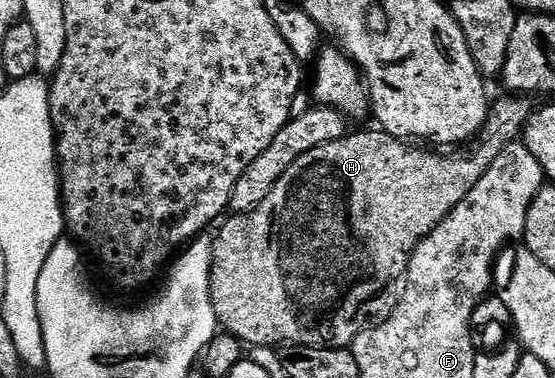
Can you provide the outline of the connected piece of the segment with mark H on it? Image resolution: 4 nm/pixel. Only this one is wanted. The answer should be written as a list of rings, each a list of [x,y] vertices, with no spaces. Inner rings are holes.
[[[526,96],[506,97],[510,98],[502,98],[499,102],[497,99],[491,105],[490,116],[482,125],[482,130],[473,143],[473,146],[475,145],[474,158],[469,158],[466,154],[454,154],[458,152],[433,154],[430,151],[433,149],[430,148],[417,150],[414,147],[417,145],[400,138],[394,138],[381,128],[362,130],[359,134],[347,133],[346,137],[336,140],[332,144],[312,148],[312,152],[300,156],[300,160],[296,160],[296,164],[292,164],[292,168],[288,168],[288,172],[284,172],[284,176],[280,176],[280,180],[276,180],[276,188],[272,188],[272,192],[268,192],[268,200],[264,200],[264,204],[260,204],[248,214],[235,213],[230,216],[234,218],[227,217],[217,227],[217,230],[219,229],[218,235],[213,235],[214,251],[212,252],[212,272],[210,273],[210,295],[212,296],[212,308],[218,317],[219,327],[225,333],[237,338],[239,342],[243,344],[251,342],[254,346],[281,348],[297,344],[299,346],[315,346],[316,348],[332,348],[333,350],[345,350],[353,347],[359,332],[366,329],[367,326],[381,324],[397,306],[399,295],[397,293],[389,294],[389,290],[397,282],[401,283],[405,279],[406,270],[410,267],[410,257],[413,256],[414,249],[418,247],[420,240],[424,240],[424,236],[428,236],[428,232],[432,232],[432,228],[439,226],[452,212],[452,208],[456,208],[456,204],[460,204],[460,200],[464,200],[464,196],[468,196],[468,192],[472,192],[472,188],[476,188],[480,176],[484,176],[484,172],[488,172],[488,168],[492,168],[496,156],[500,156],[500,152],[504,148],[508,148],[508,144],[517,142],[523,137],[526,122],[536,109],[535,103],[530,103],[533,101]]]

